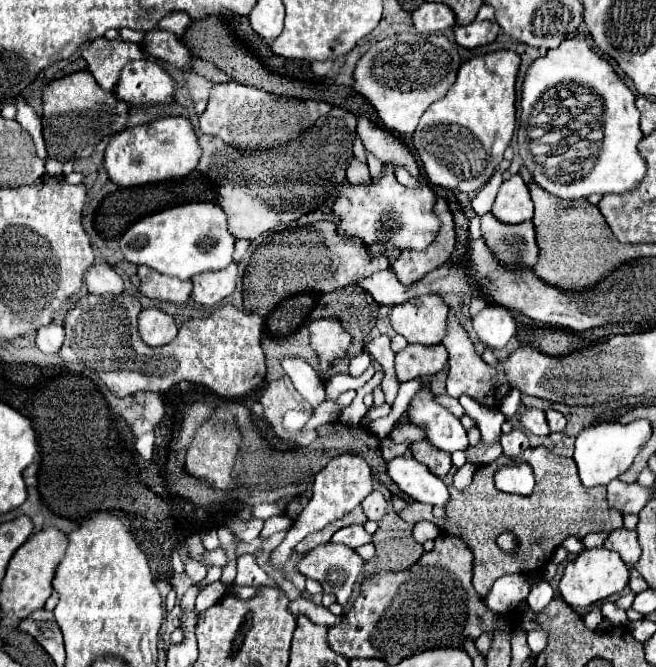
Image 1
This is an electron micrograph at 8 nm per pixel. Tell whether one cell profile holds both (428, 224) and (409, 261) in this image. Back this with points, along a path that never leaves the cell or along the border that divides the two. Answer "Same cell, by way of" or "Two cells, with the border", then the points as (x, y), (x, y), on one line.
Two cells, with the border (401, 253), (404, 250), (424, 251), (428, 249), (428, 246), (432, 245), (432, 242), (435, 242), (441, 228), (441, 220), (435, 213), (437, 197)

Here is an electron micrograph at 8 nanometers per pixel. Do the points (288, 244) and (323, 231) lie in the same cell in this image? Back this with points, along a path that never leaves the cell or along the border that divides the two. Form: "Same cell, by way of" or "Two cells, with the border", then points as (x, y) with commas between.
Same cell, by way of (306, 237)

